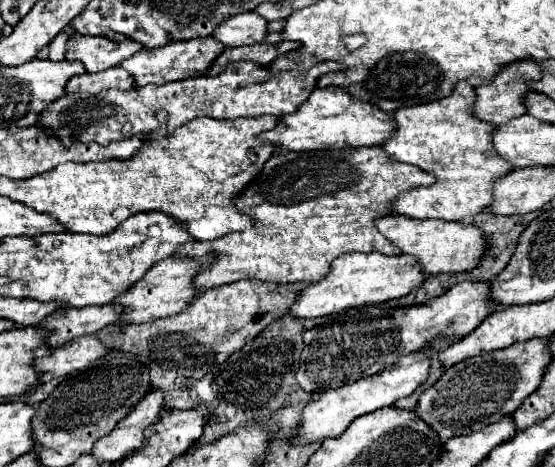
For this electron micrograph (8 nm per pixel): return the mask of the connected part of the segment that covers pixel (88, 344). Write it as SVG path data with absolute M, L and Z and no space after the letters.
M80 336L72 342L58 346L50 356L38 358L34 362L34 370L38 374L52 374L52 376L66 376L74 370L86 368L96 358L104 356L106 348L92 336Z

